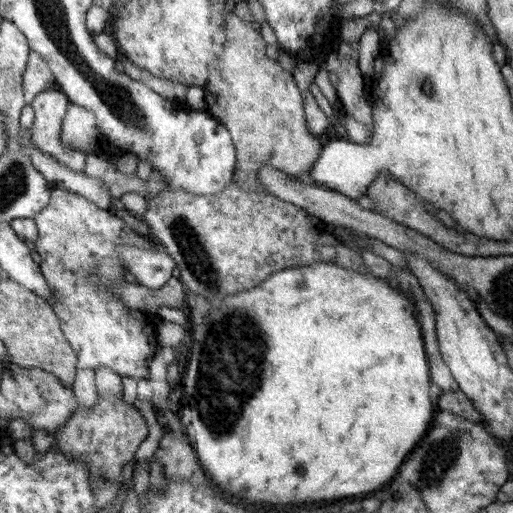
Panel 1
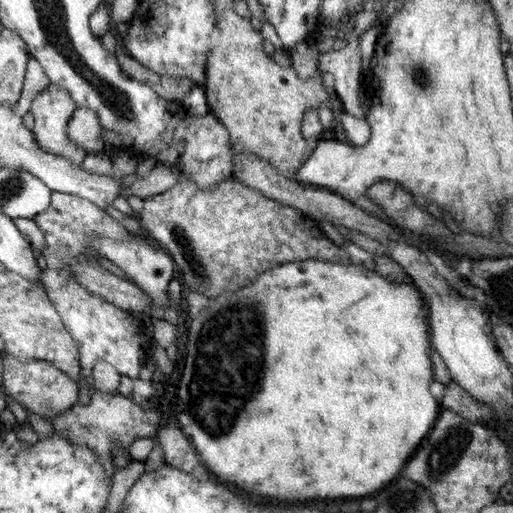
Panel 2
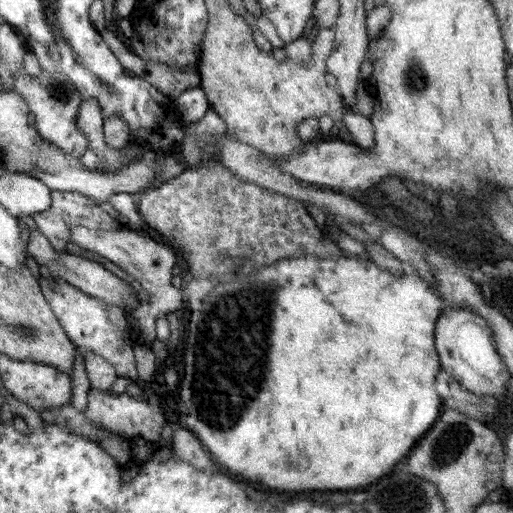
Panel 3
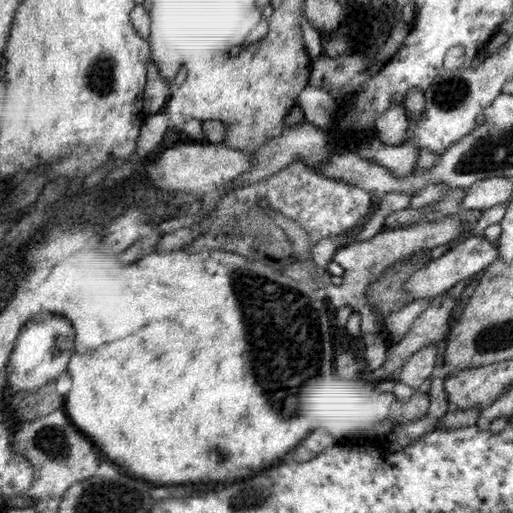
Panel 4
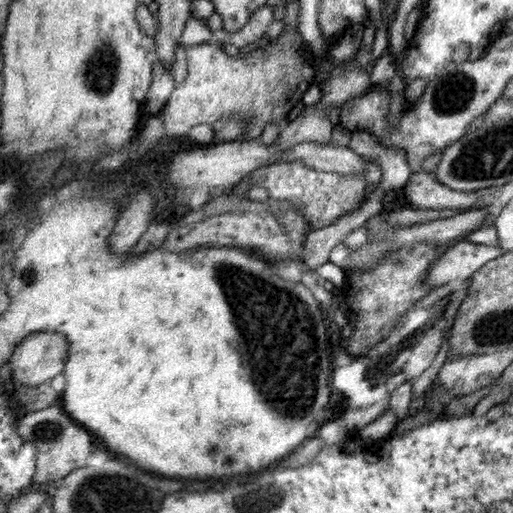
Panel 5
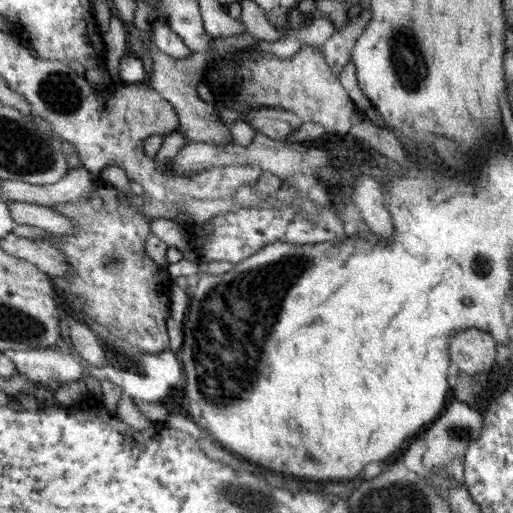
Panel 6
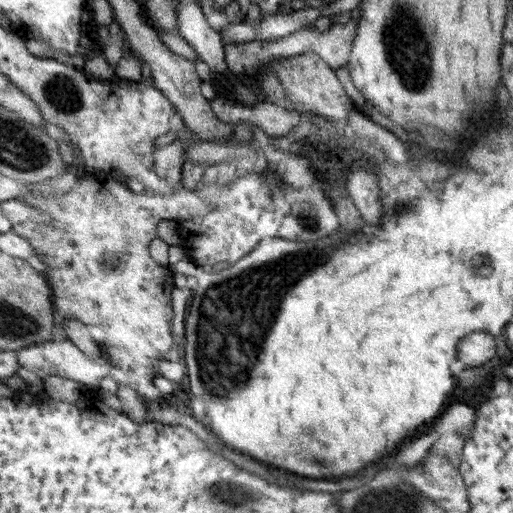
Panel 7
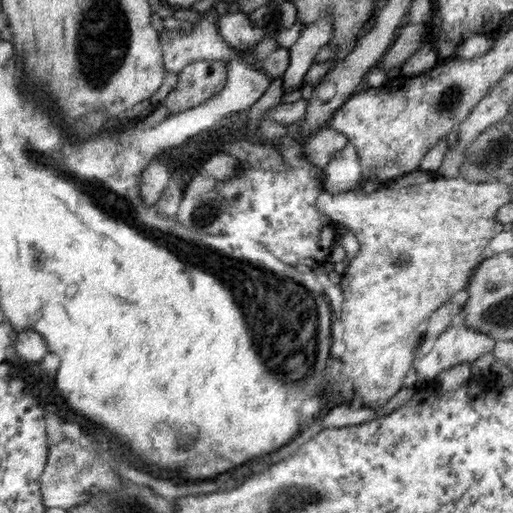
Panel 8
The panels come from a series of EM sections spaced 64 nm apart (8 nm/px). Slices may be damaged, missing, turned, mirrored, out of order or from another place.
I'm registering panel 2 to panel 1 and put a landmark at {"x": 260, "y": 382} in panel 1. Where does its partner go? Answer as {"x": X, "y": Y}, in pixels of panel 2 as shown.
{"x": 258, "y": 384}

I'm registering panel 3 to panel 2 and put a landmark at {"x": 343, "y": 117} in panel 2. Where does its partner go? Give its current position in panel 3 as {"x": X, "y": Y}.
{"x": 346, "y": 117}

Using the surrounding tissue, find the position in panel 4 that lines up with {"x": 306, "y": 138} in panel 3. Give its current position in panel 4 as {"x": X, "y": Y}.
{"x": 208, "y": 139}

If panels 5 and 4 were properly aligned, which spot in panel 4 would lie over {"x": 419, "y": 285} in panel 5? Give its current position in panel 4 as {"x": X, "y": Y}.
{"x": 422, "y": 286}

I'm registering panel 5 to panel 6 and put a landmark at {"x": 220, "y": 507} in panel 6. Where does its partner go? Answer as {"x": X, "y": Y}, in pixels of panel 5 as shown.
{"x": 293, "y": 508}

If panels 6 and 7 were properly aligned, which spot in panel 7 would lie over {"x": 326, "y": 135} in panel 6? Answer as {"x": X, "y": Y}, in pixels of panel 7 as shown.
{"x": 326, "y": 135}

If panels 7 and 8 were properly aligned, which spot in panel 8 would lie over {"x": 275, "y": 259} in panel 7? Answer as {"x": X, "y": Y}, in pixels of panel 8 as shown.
{"x": 235, "y": 256}

